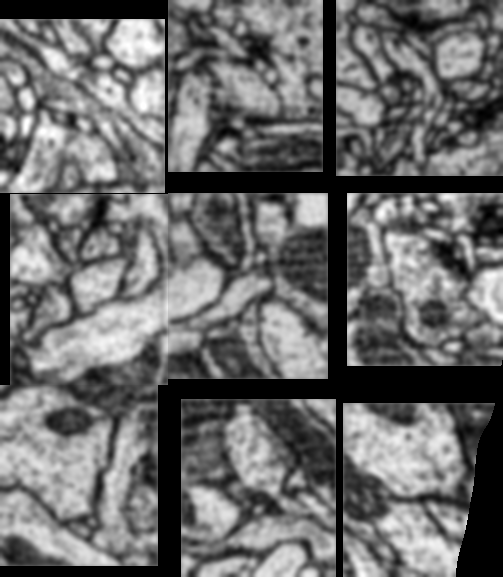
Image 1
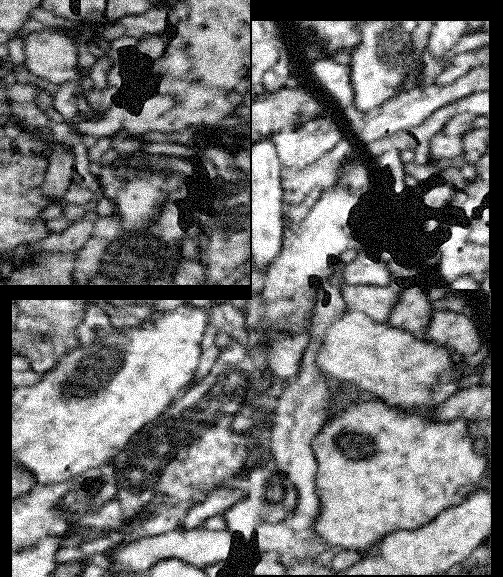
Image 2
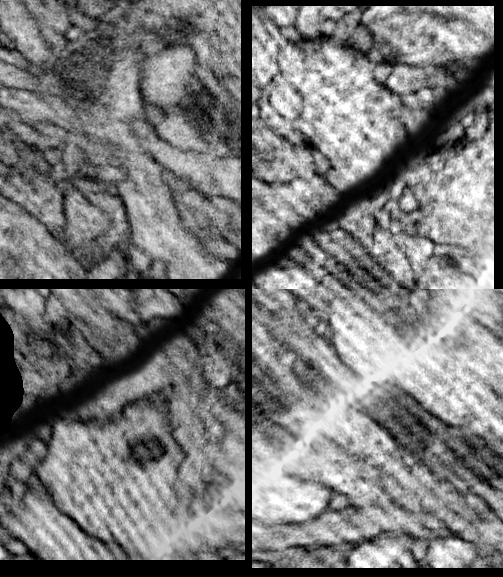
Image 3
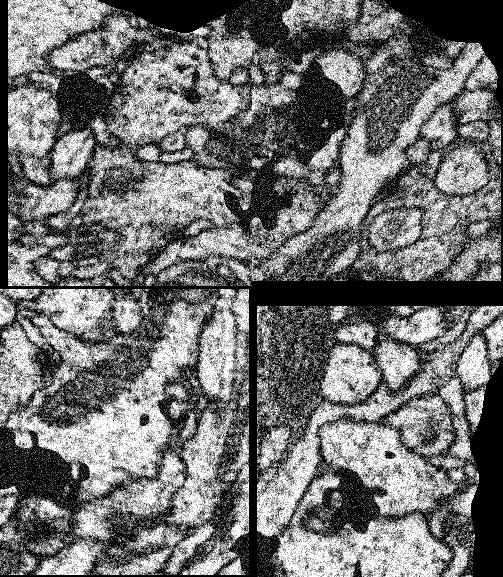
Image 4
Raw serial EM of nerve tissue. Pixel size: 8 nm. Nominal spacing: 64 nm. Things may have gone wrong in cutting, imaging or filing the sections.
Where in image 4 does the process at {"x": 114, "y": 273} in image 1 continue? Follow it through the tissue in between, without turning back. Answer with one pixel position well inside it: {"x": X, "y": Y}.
{"x": 350, "y": 374}

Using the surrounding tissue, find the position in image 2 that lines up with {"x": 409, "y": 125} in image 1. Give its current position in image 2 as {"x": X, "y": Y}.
{"x": 60, "y": 132}

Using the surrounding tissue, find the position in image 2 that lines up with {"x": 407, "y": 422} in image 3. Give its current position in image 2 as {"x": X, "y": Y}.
{"x": 142, "y": 459}

